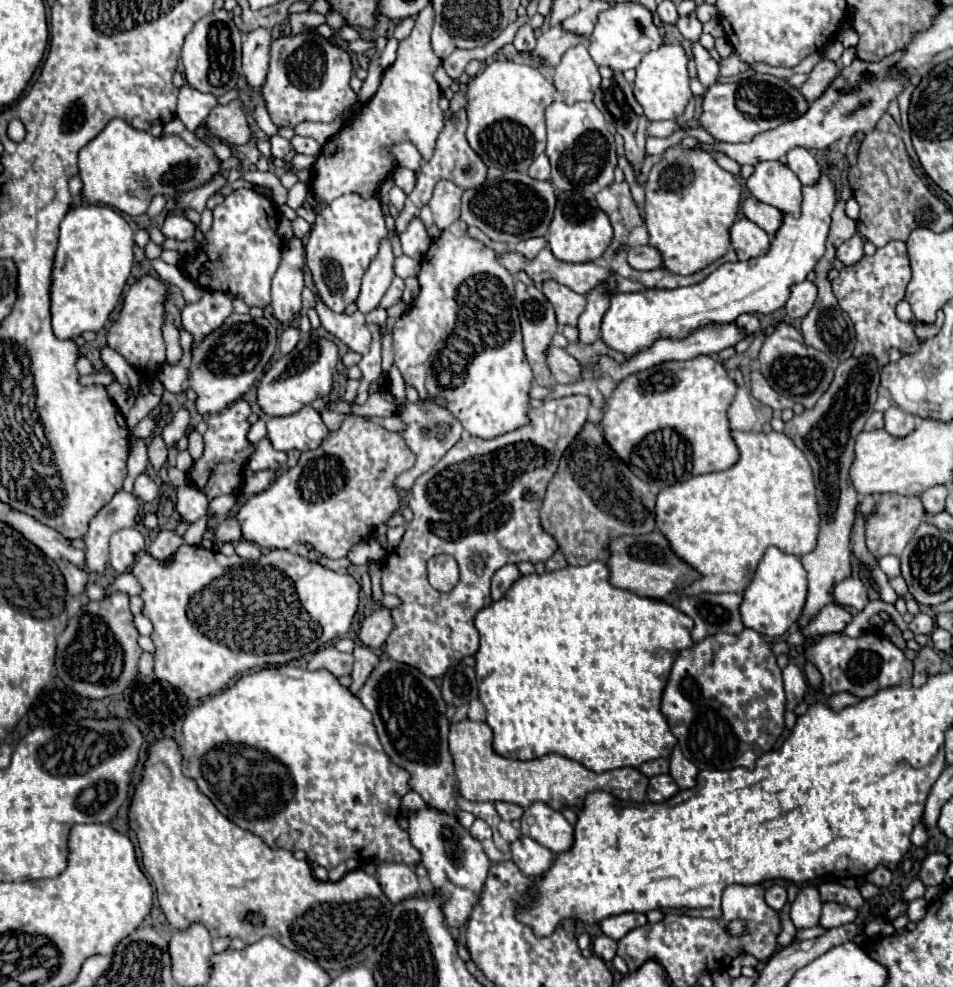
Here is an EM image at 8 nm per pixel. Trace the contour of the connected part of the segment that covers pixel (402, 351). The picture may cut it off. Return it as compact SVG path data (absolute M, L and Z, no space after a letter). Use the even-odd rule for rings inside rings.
M456 220L432 242L418 274L420 294L408 314L402 314L392 328L392 352L404 382L414 386L422 400L442 402L468 434L490 440L530 422L528 392L534 376L522 350L520 320L514 308L514 276L498 262L498 254L490 246L468 236L466 230L466 222Z

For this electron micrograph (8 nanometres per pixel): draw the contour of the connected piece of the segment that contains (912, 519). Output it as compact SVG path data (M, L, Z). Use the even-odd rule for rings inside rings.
M880 494L876 502L878 502L876 514L870 516L870 520L866 522L866 546L874 558L882 558L886 554L900 556L924 518L922 502L918 496L902 494Z

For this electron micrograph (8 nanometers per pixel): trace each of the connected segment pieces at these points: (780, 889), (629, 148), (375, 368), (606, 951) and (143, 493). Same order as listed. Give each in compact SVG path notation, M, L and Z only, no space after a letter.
M770 886L768 892L766 892L766 904L774 910L782 910L784 904L786 904L786 888L784 886Z
M616 72L610 80L604 82L604 86L600 88L600 96L594 96L594 104L604 114L604 118L616 128L616 132L620 132L624 136L626 158L632 164L634 174L638 176L640 168L642 168L642 162L644 162L644 156L646 156L644 144L646 144L646 126L648 126L648 120L644 116L642 106L636 102L636 98L632 94L632 86L624 80L624 76L620 72Z
M366 323L372 335L372 346L370 346L370 352L366 356L362 356L358 368L362 370L362 382L360 382L360 388L358 388L358 394L356 394L356 404L364 404L366 398L368 398L368 386L372 380L376 380L382 372L380 368L380 331L377 325Z
M598 936L598 938L594 938L594 942L592 942L592 950L594 950L594 954L596 956L600 956L604 962L610 962L614 956L616 956L616 942L612 940L612 938L608 938L608 936Z
M140 474L134 482L134 496L140 498L142 502L152 502L158 494L158 486L154 484L154 480L146 474Z

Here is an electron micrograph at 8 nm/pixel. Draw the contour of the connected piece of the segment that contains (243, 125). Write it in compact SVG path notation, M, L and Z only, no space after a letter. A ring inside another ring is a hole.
M232 100L226 106L216 106L208 116L208 128L214 136L228 142L230 146L246 144L252 138L242 100Z

